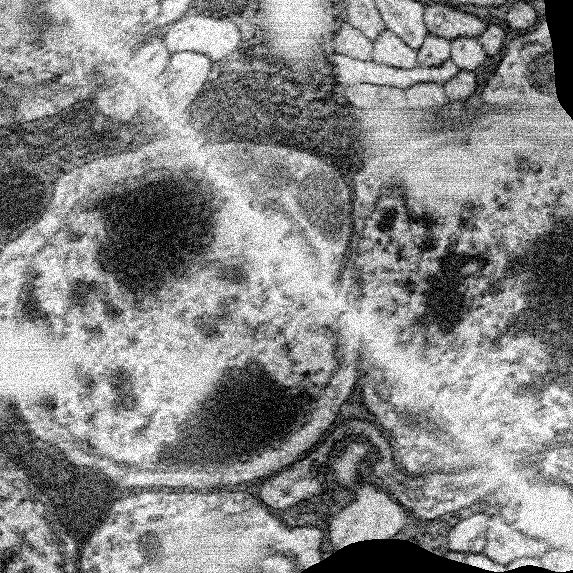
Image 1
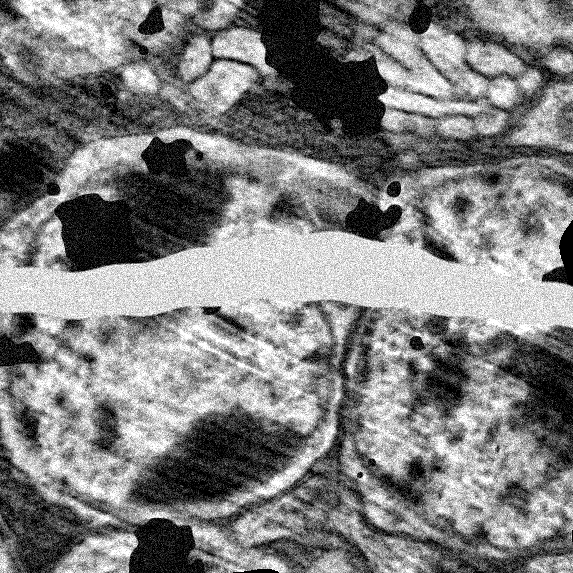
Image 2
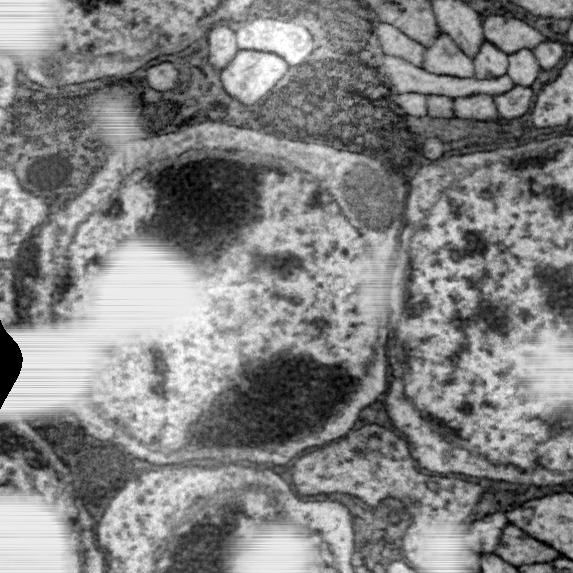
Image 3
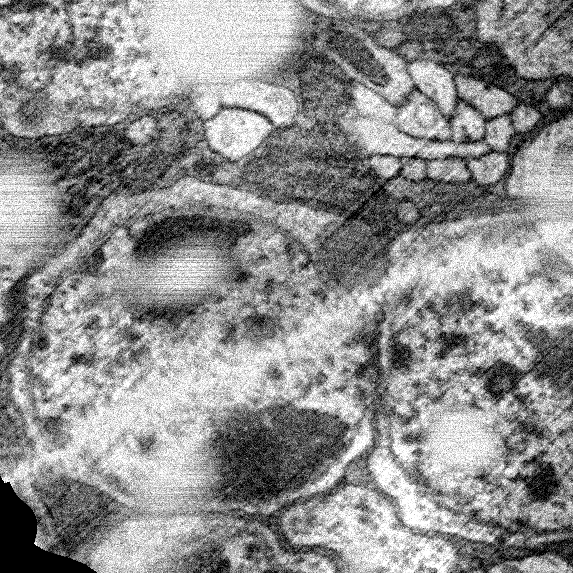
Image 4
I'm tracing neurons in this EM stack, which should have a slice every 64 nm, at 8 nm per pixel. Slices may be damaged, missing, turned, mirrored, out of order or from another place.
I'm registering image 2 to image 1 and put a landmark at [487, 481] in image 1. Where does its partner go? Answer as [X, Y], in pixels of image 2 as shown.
[449, 558]

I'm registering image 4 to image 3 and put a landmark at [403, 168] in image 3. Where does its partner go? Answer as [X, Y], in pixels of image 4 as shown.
[382, 233]

